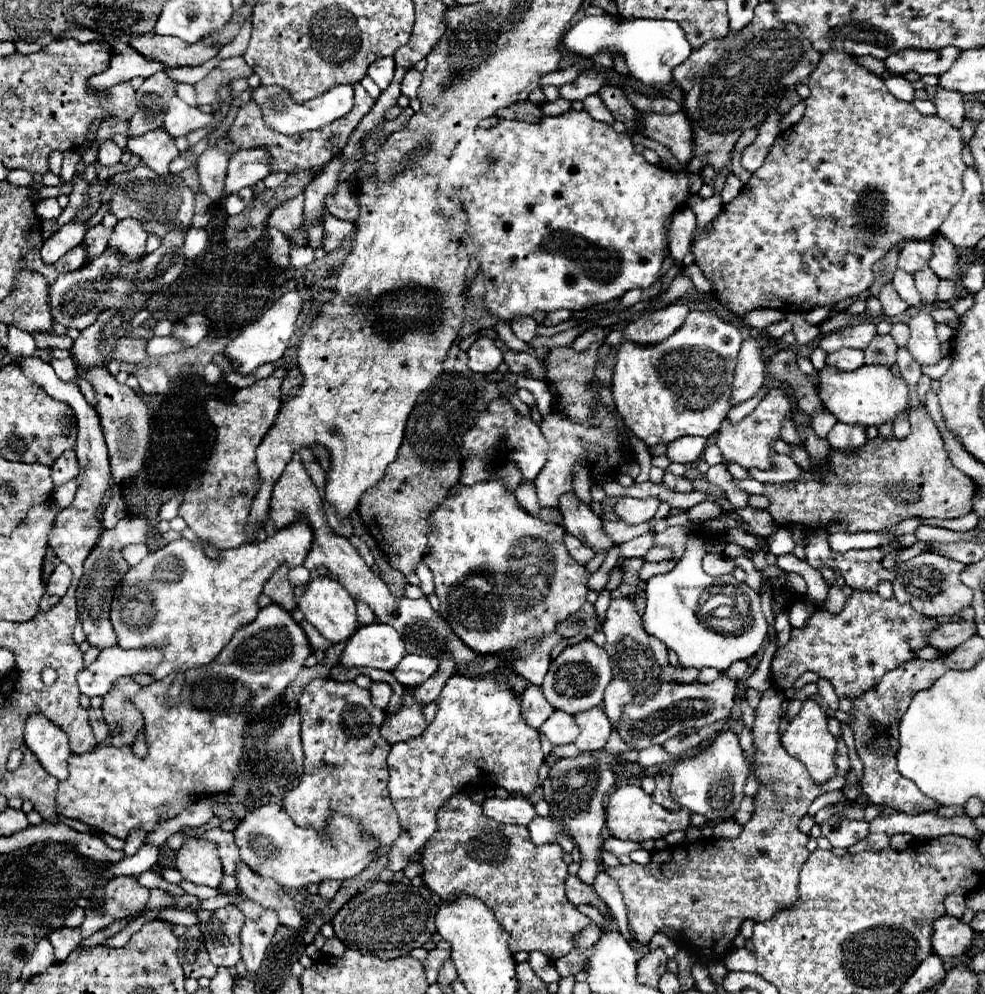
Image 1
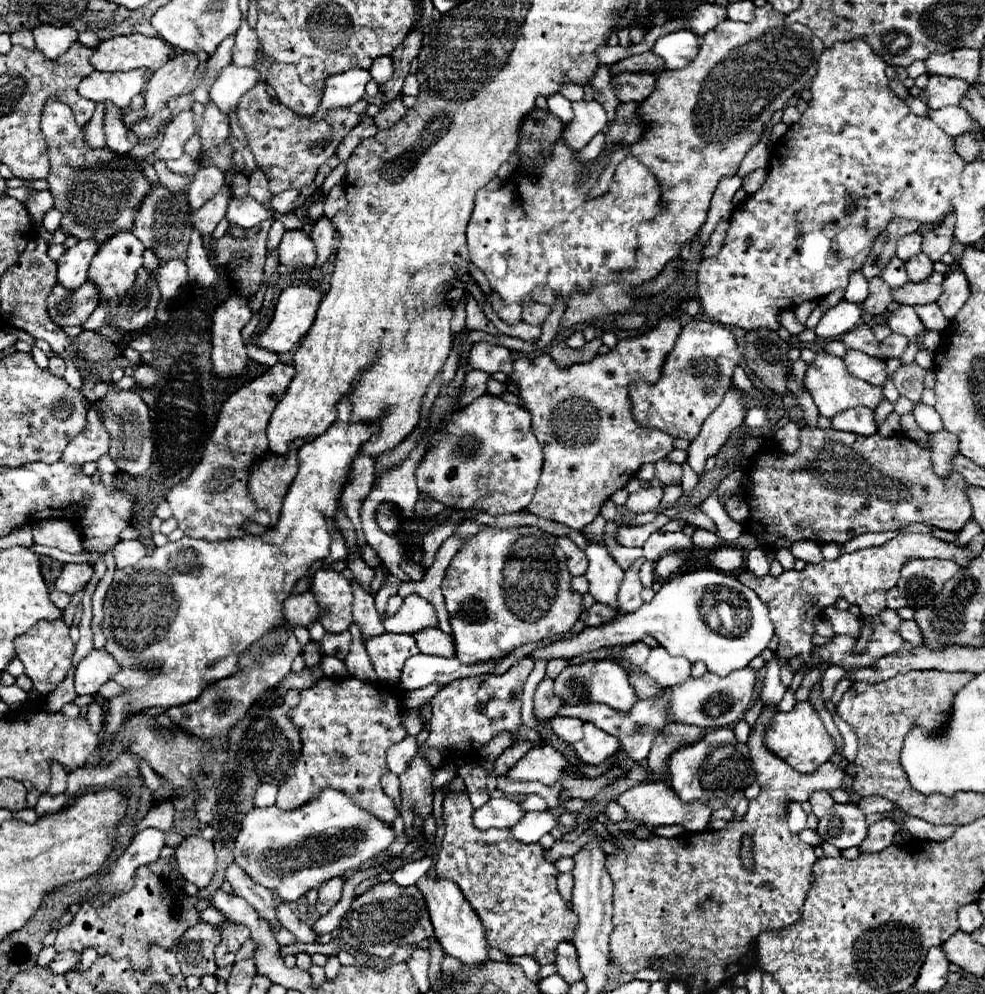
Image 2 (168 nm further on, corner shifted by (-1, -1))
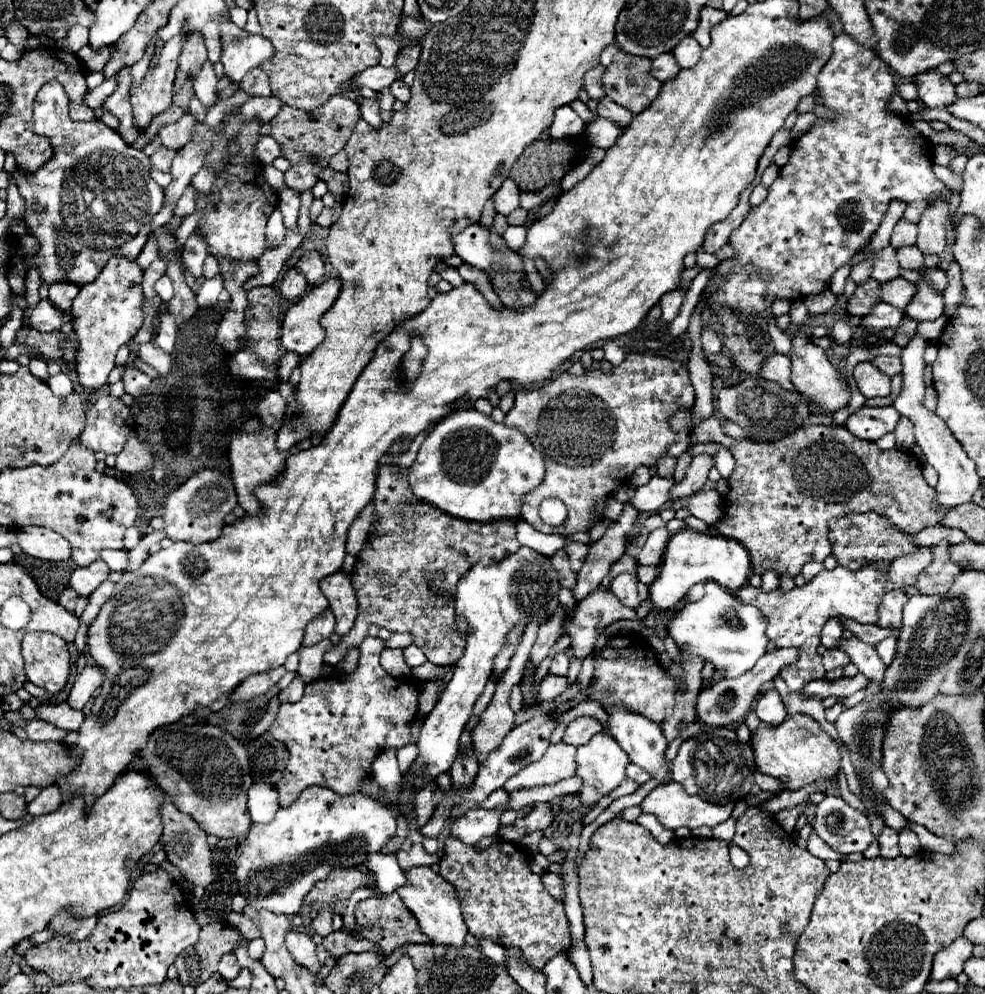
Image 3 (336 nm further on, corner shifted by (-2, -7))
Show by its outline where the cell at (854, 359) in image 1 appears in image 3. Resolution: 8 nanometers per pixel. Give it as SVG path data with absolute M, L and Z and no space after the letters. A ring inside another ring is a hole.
M858 363L852 373L858 391L864 397L888 397L890 395L890 377L880 373L872 363Z

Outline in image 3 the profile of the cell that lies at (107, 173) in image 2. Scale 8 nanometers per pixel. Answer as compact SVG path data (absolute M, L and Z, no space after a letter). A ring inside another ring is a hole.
M48 81L48 83L38 91L33 109L34 133L46 135L46 137L50 139L50 145L52 145L52 149L54 149L54 155L52 155L52 159L46 161L40 169L36 169L36 173L20 173L20 169L16 169L16 171L18 171L18 177L14 177L14 183L18 185L18 191L20 191L22 199L24 199L24 207L26 207L26 211L24 211L24 221L26 221L28 233L30 233L30 235L34 233L34 237L38 239L38 245L40 245L38 253L34 253L32 257L26 257L26 271L30 271L32 267L38 269L38 271L40 271L40 281L46 283L46 285L52 285L52 283L56 283L56 281L68 281L68 283L76 283L76 285L82 287L82 285L92 283L92 281L98 277L100 269L108 263L108 259L112 259L112 257L126 257L126 259L134 261L134 259L142 253L142 249L144 249L144 245L146 245L146 241L148 241L148 235L150 235L152 217L154 217L154 215L160 211L160 207L162 207L164 191L162 191L162 187L150 177L150 159L148 159L140 149L134 149L132 145L128 145L128 143L120 137L120 133L108 129L100 119L94 119L94 121L88 121L88 123L74 123L69 117L68 106L68 96L64 93L64 89L62 89L62 85L60 85L58 81Z

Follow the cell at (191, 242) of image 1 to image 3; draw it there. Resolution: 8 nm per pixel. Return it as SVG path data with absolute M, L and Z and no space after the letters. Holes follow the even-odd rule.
M162 275L158 281L156 281L156 285L154 285L154 291L156 291L156 295L166 303L166 301L170 301L172 299L172 295L174 295L174 289L172 289L172 281L166 277L166 275Z

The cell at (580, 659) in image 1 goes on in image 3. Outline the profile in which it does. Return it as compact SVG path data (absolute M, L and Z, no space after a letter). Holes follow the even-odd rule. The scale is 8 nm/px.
M610 707L608 709L608 717L610 717L610 735L620 743L620 747L628 753L630 761L638 767L642 767L646 773L650 773L652 779L656 779L658 783L668 783L670 781L670 771L666 767L666 747L668 741L666 737L660 733L660 727L652 721L648 721L646 717L638 715L638 713L630 713L626 709L616 709Z

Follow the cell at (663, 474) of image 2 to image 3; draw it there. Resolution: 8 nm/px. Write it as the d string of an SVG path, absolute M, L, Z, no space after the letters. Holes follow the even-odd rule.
M662 457L656 463L656 469L658 469L660 477L672 477L674 475L674 467L676 467L676 457Z

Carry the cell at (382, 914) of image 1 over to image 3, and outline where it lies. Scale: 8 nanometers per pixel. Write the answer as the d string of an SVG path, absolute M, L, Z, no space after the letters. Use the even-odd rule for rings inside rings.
M390 893L390 895L374 895L370 899L364 899L356 905L356 937L364 937L376 945L380 945L386 953L392 953L394 949L406 945L406 943L430 943L430 939L420 931L416 917L412 915L410 909L406 909L406 905L402 903L398 893Z

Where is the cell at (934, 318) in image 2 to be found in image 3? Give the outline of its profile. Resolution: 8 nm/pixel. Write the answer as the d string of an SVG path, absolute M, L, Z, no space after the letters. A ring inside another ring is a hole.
M928 269L920 271L920 277L914 281L920 289L916 297L908 303L906 315L916 321L934 321L944 313L944 289L948 287L948 277L944 269Z

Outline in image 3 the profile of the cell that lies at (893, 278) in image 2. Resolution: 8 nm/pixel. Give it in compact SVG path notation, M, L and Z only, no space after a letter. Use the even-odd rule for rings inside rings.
M886 245L884 249L876 251L874 259L872 259L872 279L884 283L884 281L890 281L894 277L900 275L900 265L896 261L896 251Z

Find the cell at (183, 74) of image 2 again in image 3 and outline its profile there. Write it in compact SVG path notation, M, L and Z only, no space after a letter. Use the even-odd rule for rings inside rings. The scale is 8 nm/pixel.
M192 33L192 37L188 37L184 41L180 61L178 61L178 69L184 75L188 75L188 73L196 75L206 59L208 57L206 57L206 49L204 49L204 39L200 37L200 33Z

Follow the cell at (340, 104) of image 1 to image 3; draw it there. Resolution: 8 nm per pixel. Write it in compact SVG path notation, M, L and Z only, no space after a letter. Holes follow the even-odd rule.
M374 65L368 67L366 71L358 73L352 77L352 83L356 83L358 87L370 87L374 91L380 91L384 87L390 87L396 79L400 79L400 73L396 67L382 67L382 65Z

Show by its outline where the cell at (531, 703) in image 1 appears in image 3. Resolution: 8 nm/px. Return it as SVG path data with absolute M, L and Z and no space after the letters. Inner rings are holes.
M546 673L542 683L540 683L540 697L542 697L542 701L554 701L564 691L564 687L566 687L566 677Z

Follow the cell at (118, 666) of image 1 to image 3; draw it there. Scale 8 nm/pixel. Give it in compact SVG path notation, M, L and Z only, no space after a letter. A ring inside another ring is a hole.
M86 665L84 671L76 677L66 703L72 709L82 709L86 705L86 701L92 697L92 693L102 685L102 679L104 679L104 673L98 667Z

